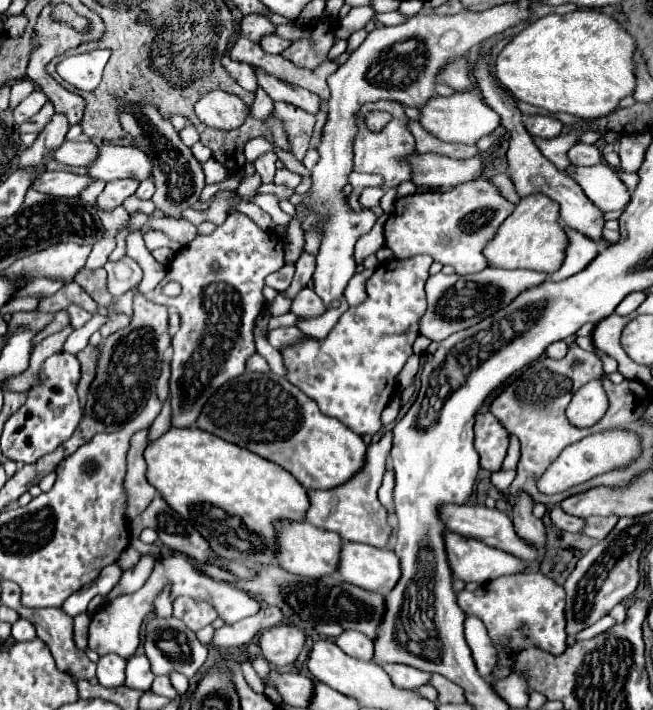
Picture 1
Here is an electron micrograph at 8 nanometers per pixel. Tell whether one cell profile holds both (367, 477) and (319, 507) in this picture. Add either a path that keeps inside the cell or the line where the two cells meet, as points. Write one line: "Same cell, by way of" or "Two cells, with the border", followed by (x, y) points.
Same cell, by way of (333, 502)

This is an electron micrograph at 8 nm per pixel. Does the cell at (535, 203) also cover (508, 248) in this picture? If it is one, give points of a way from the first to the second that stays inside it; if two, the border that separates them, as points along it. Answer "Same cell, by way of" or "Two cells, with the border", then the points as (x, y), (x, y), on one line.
Same cell, by way of (522, 226)

